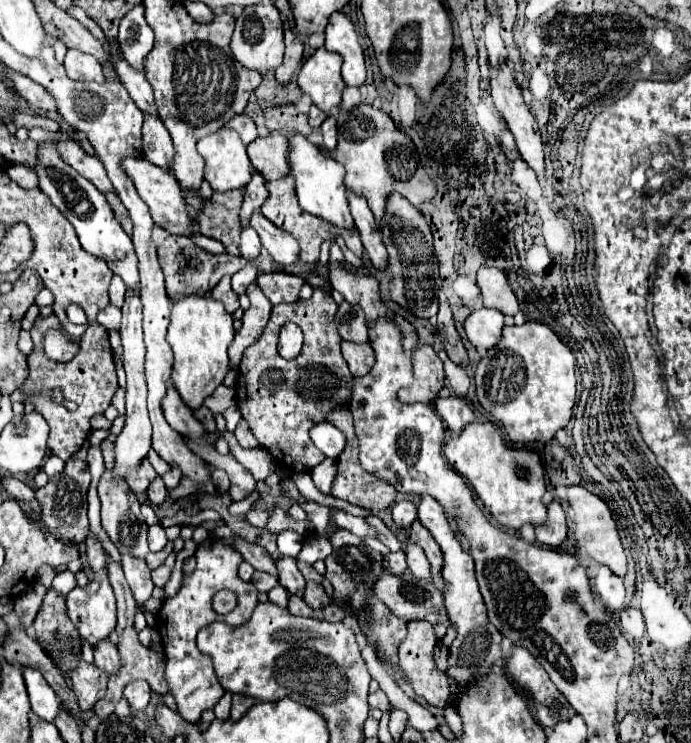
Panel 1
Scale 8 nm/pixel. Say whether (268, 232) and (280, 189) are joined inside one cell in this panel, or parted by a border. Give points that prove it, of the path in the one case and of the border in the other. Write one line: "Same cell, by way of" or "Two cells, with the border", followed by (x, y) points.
Two cells, with the border (261, 211), (267, 220), (273, 222), (275, 226), (286, 230), (298, 240), (298, 257), (300, 261)

